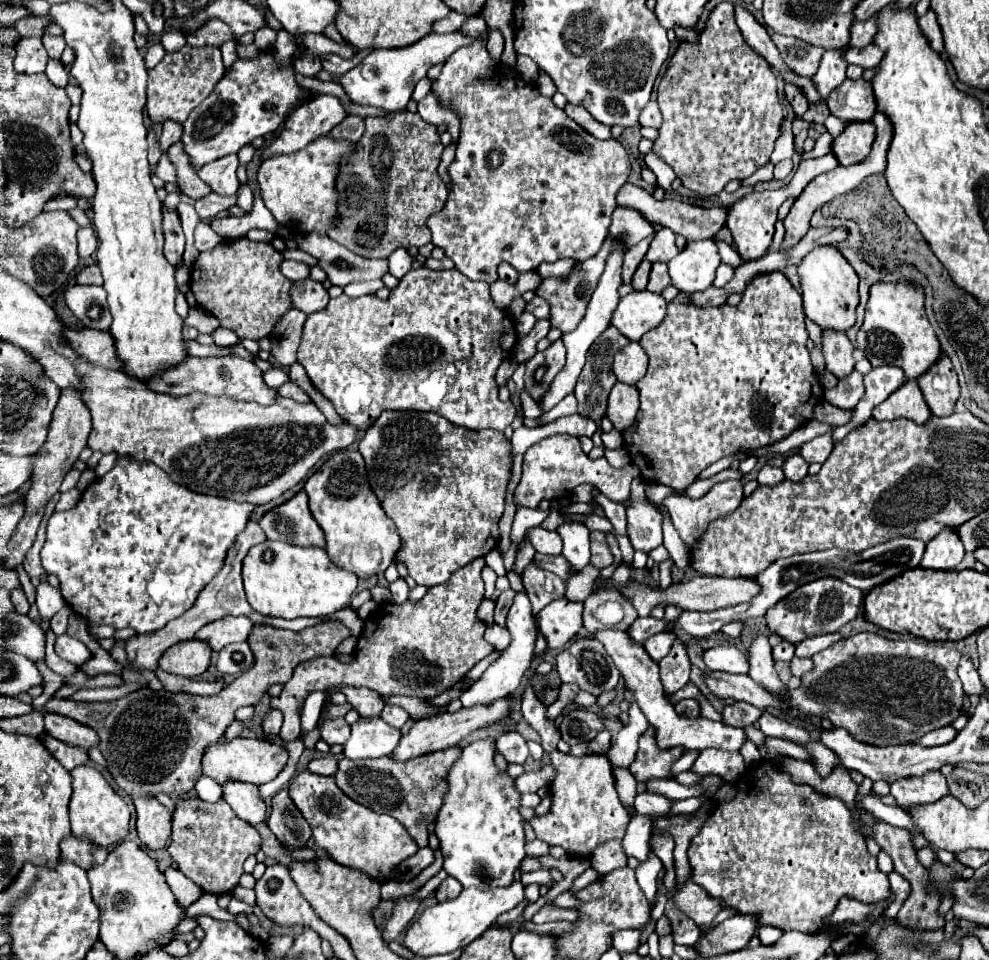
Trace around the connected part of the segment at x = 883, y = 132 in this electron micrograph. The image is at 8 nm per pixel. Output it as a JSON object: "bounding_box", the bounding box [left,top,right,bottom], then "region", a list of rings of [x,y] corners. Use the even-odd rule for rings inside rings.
{"bounding_box":[779,113,893,253],"region":[[[875,113],[873,123],[877,125],[877,139],[875,139],[875,143],[873,143],[871,155],[869,155],[865,161],[861,161],[861,163],[857,163],[857,165],[849,165],[849,167],[841,167],[841,165],[839,165],[839,167],[835,167],[835,169],[829,171],[829,173],[817,175],[817,177],[803,189],[803,193],[797,197],[797,201],[793,203],[789,215],[787,215],[785,221],[783,221],[787,231],[785,231],[785,237],[783,237],[783,243],[781,243],[781,249],[779,249],[779,251],[785,253],[785,251],[793,249],[793,247],[801,241],[801,237],[805,237],[805,233],[807,233],[809,227],[811,227],[809,221],[811,221],[811,215],[815,213],[815,209],[819,209],[823,203],[827,203],[827,201],[843,195],[843,193],[849,193],[849,191],[855,189],[861,181],[865,181],[865,177],[885,171],[885,157],[887,157],[887,147],[889,147],[893,129],[891,129],[891,125],[889,125],[889,119],[887,119],[883,113]]]}

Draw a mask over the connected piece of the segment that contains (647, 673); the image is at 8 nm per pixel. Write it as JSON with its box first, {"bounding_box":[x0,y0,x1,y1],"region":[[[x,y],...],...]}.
{"bounding_box":[595,629,747,753],"region":[[[605,629],[601,633],[595,633],[595,639],[599,639],[603,643],[605,651],[609,653],[613,663],[621,671],[621,677],[625,679],[625,687],[633,691],[633,695],[635,695],[641,711],[645,713],[647,721],[657,729],[659,747],[669,749],[673,745],[681,745],[685,749],[697,749],[697,751],[709,749],[709,747],[731,751],[731,753],[741,751],[741,745],[745,745],[745,741],[747,741],[747,735],[743,729],[725,727],[723,723],[717,723],[717,721],[711,721],[705,717],[687,719],[687,717],[679,717],[675,713],[675,707],[665,699],[665,691],[663,691],[661,681],[659,681],[659,665],[649,657],[649,653],[643,649],[641,643],[631,639],[629,631]]]}

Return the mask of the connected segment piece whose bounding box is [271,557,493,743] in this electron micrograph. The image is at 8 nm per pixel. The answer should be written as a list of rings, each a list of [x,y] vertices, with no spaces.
[[[479,557],[477,561],[471,561],[453,573],[447,583],[431,587],[421,601],[379,605],[379,609],[369,615],[369,619],[365,619],[363,633],[349,663],[343,663],[331,655],[315,657],[313,661],[297,665],[281,695],[271,699],[271,705],[285,717],[279,731],[281,739],[289,743],[299,737],[301,709],[307,695],[317,689],[328,691],[343,685],[353,685],[373,689],[379,695],[411,695],[433,699],[459,683],[465,673],[477,665],[477,661],[493,651],[493,645],[483,639],[485,623],[477,617],[477,607],[485,593],[481,579],[483,567],[485,559]]]

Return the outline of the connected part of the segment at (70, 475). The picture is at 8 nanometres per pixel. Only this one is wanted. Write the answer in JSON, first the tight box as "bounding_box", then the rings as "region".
{"bounding_box":[60,468,81,493],"region":[[[73,468],[72,470],[70,470],[66,474],[66,476],[60,486],[61,493],[67,492],[67,491],[75,488],[76,484],[79,481],[80,475],[81,475],[81,472],[78,471],[77,469]]]}

